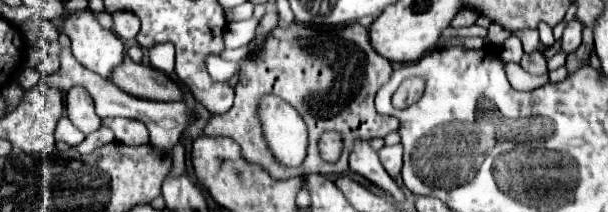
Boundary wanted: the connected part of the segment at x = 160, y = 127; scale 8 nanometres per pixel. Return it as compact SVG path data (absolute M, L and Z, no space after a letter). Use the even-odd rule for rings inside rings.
M63 48L61 52L61 68L57 72L53 72L51 76L43 78L43 82L47 84L47 88L59 88L59 86L81 85L86 88L96 102L96 114L100 118L129 118L129 120L139 120L147 126L149 134L151 134L151 142L155 144L155 148L165 148L171 150L171 144L177 144L177 140L181 138L183 130L189 126L191 118L193 118L193 110L183 104L183 102L153 102L153 100L141 100L135 96L129 96L127 92L123 92L121 88L117 88L113 82L105 82L105 79L89 70L85 70L71 54L71 48Z

